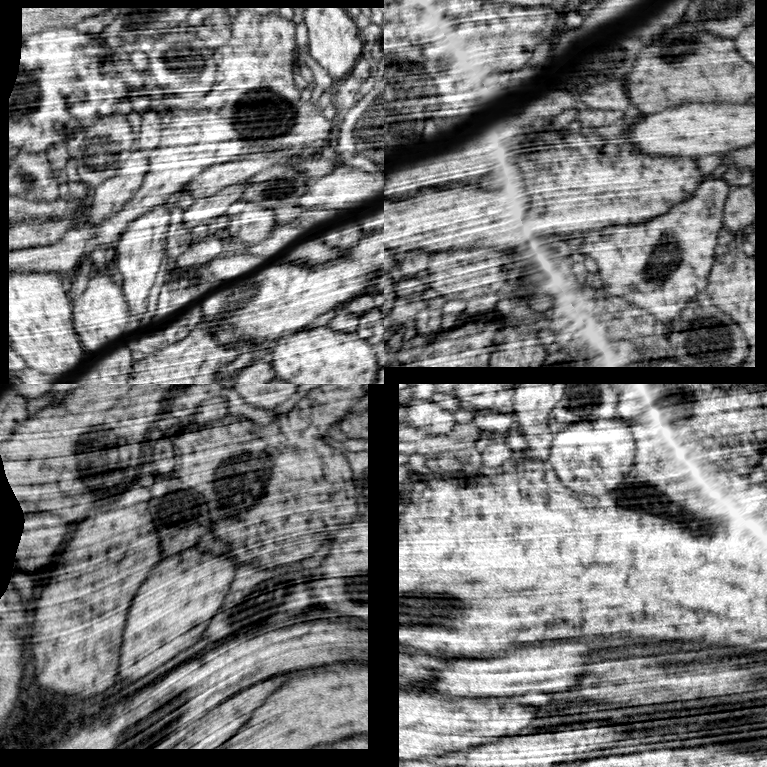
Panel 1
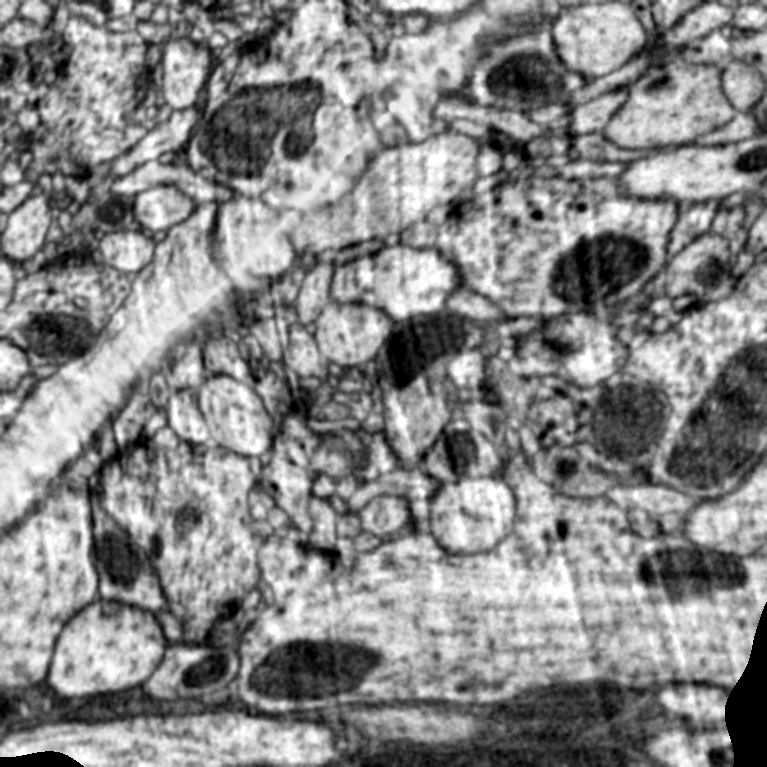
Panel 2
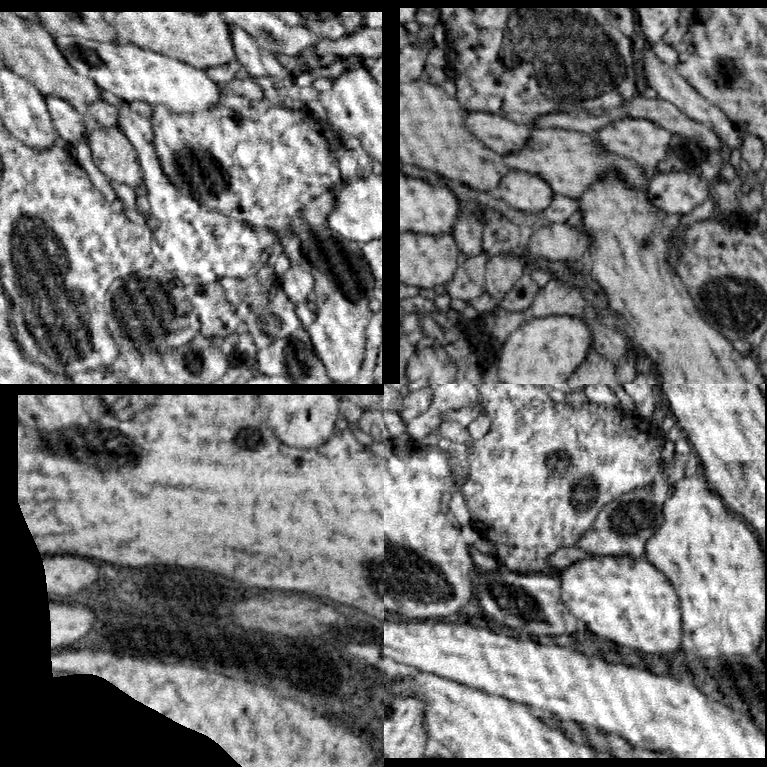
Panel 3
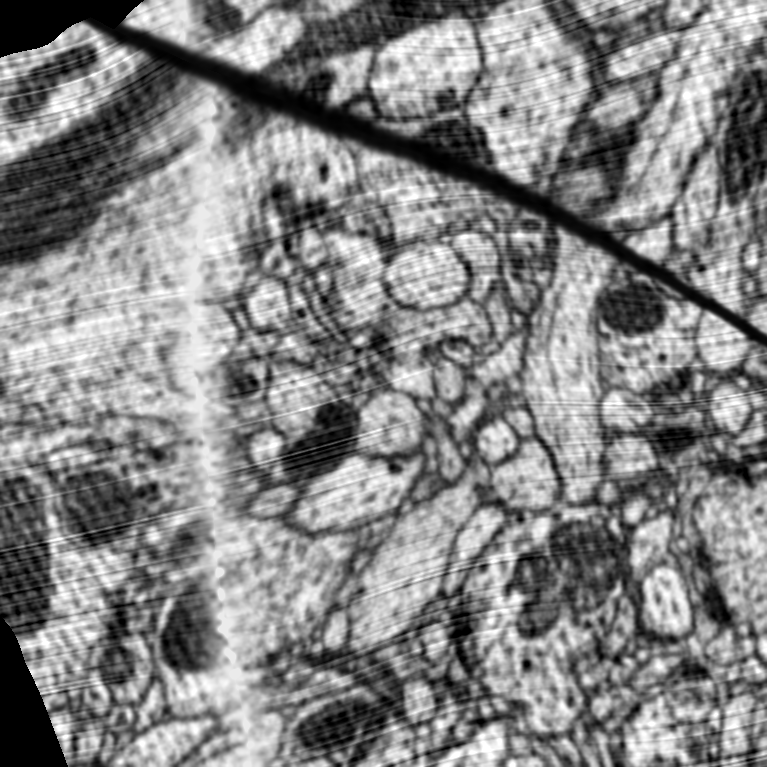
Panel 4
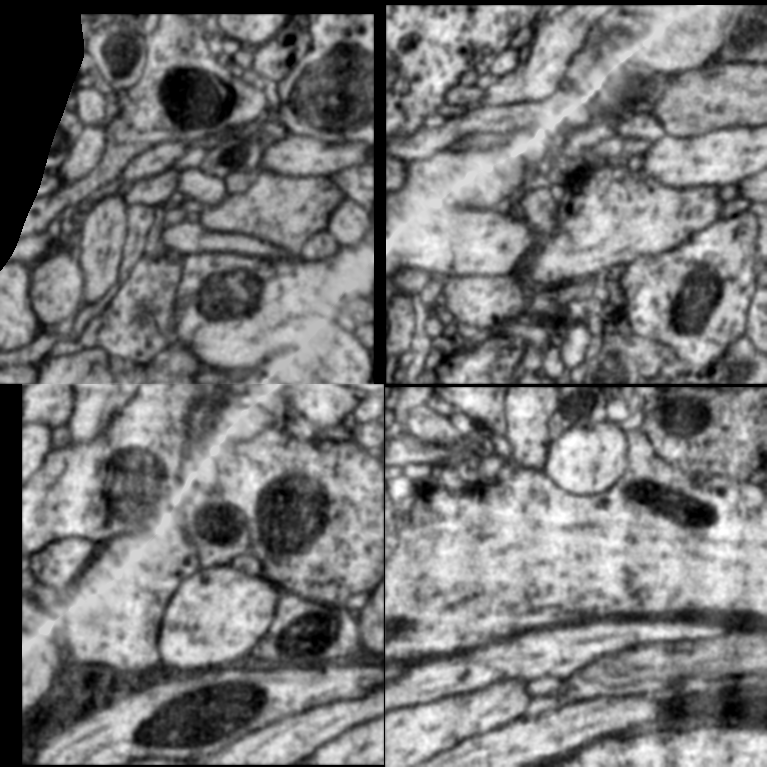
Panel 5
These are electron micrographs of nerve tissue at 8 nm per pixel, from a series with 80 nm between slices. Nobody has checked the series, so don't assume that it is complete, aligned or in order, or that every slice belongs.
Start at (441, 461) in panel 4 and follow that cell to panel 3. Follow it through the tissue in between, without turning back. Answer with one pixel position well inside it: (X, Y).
(466, 232)

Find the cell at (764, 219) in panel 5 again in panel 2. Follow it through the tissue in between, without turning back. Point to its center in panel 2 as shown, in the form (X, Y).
(704, 266)

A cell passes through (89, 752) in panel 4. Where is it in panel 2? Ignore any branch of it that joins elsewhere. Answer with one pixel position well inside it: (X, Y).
(763, 232)

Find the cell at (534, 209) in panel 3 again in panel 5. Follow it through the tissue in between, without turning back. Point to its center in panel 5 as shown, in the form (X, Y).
(349, 222)

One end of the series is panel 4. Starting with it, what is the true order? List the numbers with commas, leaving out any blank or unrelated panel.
4, 2, 3, 1, 5

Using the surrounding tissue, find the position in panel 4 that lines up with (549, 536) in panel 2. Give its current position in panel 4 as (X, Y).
(124, 370)

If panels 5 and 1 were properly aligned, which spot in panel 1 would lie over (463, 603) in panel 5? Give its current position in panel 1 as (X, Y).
(470, 599)

